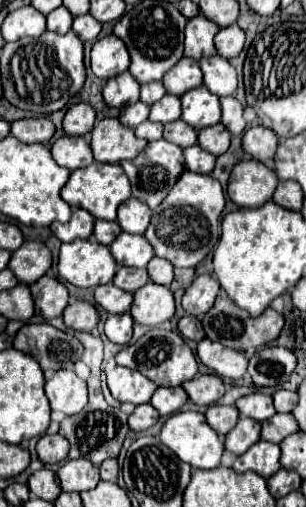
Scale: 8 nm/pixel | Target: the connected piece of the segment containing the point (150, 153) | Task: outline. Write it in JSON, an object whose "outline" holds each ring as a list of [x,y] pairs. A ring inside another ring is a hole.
{"outline":[[[167,140],[149,142],[135,160],[121,162],[121,166],[131,182],[133,196],[137,200],[143,200],[145,204],[149,204],[151,210],[155,210],[161,204],[161,200],[165,198],[165,192],[169,192],[169,188],[173,188],[173,184],[177,182],[177,176],[181,176],[181,172],[183,172],[183,150],[177,148],[175,144],[169,144]]]}

